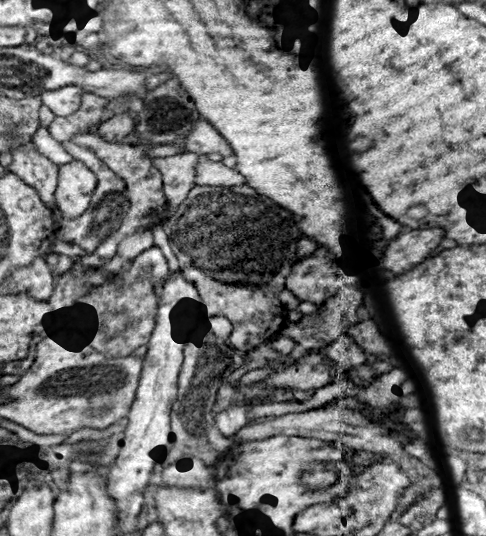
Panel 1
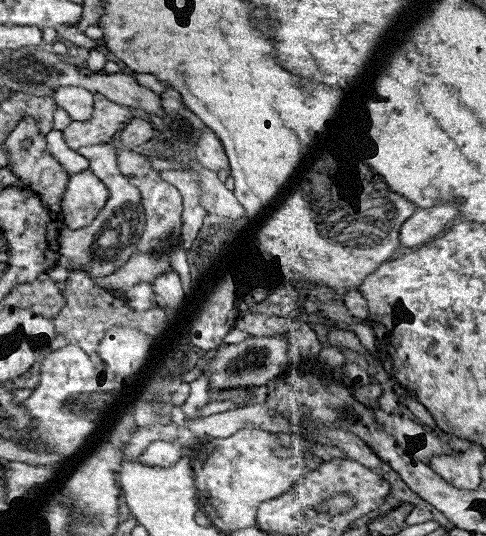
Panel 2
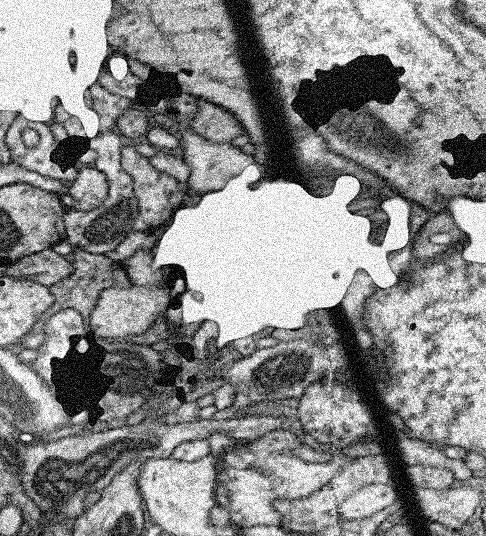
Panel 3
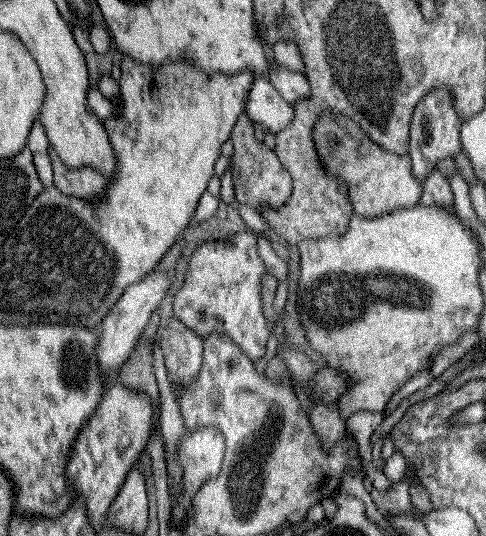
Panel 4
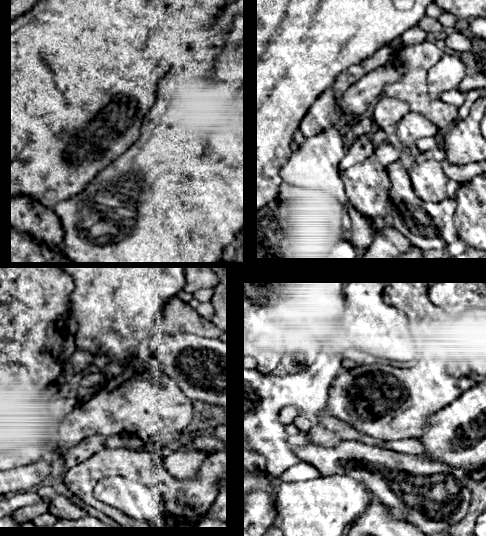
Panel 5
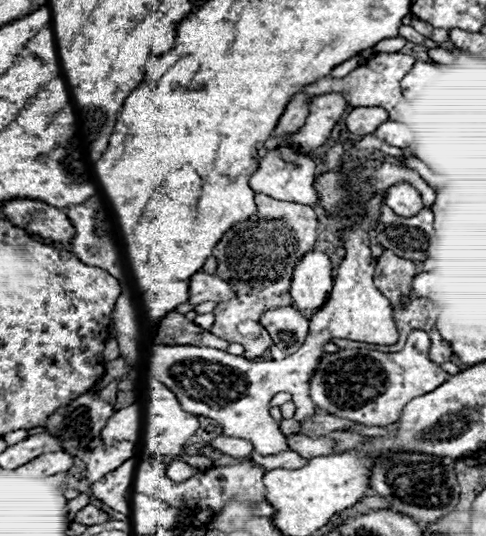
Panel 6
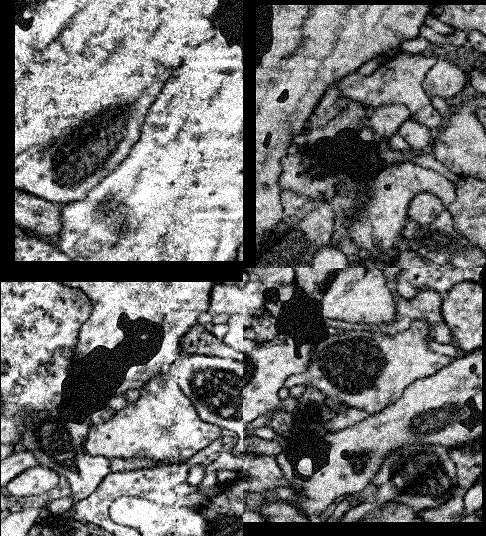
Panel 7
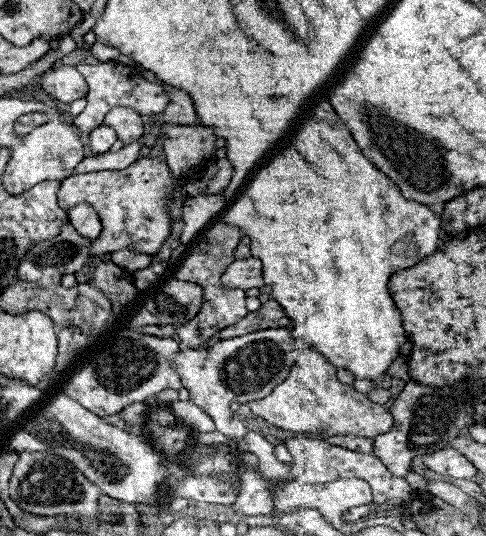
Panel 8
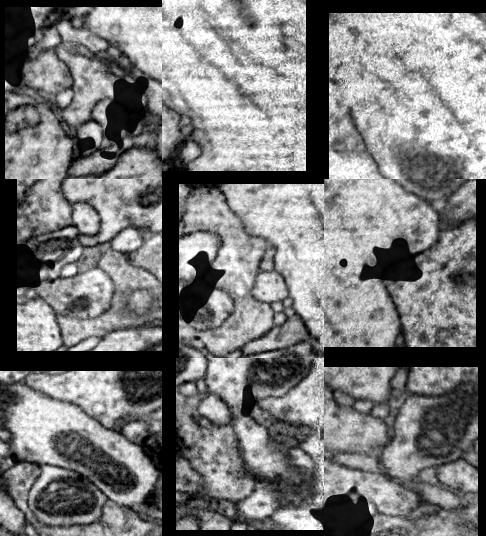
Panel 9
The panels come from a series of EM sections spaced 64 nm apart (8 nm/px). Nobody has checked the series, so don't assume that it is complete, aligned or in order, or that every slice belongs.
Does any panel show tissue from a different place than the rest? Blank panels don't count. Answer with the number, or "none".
4

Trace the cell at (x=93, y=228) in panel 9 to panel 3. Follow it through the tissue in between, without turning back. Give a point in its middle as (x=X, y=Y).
(x=88, y=191)

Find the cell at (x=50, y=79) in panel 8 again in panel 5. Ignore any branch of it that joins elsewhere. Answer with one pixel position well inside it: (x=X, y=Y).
(x=447, y=76)

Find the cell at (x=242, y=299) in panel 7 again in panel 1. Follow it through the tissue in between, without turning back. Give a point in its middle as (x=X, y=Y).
(x=312, y=281)

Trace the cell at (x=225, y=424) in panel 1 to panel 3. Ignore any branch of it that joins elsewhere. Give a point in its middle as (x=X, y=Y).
(x=223, y=396)

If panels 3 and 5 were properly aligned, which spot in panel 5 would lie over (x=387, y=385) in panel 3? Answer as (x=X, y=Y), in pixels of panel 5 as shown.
(x=53, y=363)

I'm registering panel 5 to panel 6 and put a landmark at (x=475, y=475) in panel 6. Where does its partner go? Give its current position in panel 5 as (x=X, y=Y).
(x=480, y=489)

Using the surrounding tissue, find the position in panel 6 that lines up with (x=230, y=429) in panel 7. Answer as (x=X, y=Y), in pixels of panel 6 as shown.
(x=212, y=418)

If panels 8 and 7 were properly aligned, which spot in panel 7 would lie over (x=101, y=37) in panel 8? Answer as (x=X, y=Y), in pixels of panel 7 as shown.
(x=413, y=28)

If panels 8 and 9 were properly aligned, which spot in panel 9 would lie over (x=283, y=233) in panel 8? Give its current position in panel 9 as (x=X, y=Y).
(x=309, y=249)

